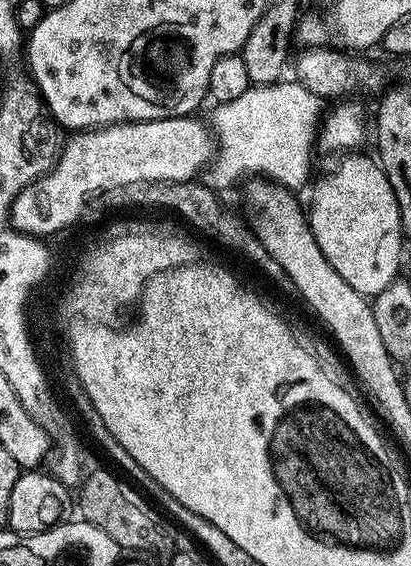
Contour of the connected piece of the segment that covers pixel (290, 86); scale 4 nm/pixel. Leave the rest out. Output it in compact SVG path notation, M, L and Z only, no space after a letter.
M286 81L249 85L241 97L213 107L210 126L217 141L217 153L201 173L201 183L212 191L223 192L241 179L242 182L256 175L295 192L309 185L312 150L316 148L326 106L320 96L299 81Z

